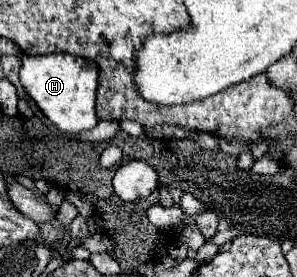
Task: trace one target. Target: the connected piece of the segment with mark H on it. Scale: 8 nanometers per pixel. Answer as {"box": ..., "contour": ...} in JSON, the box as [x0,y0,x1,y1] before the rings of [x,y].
{"box":[19,53,97,135],"contour":[[[69,53],[51,55],[25,55],[19,71],[25,93],[37,103],[41,113],[63,133],[75,135],[89,131],[97,125],[95,95],[97,95],[97,65],[91,59],[75,57]]]}

